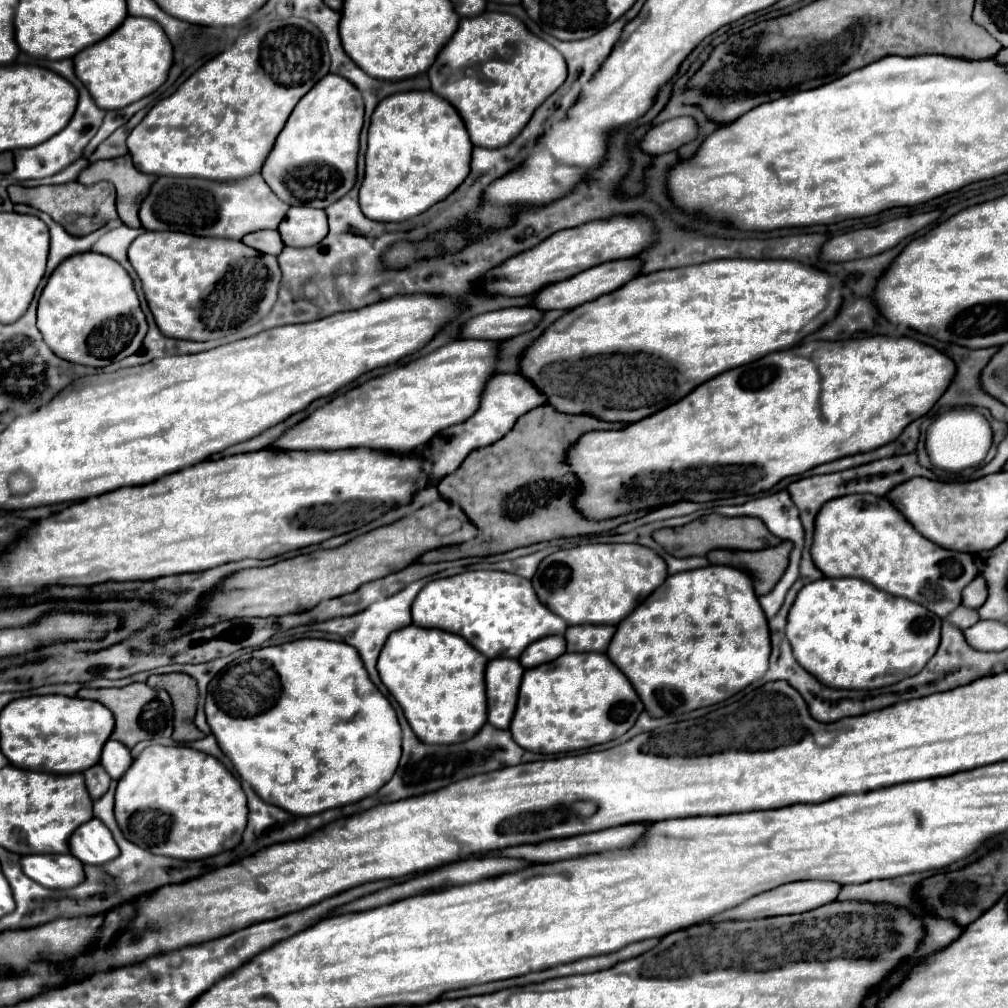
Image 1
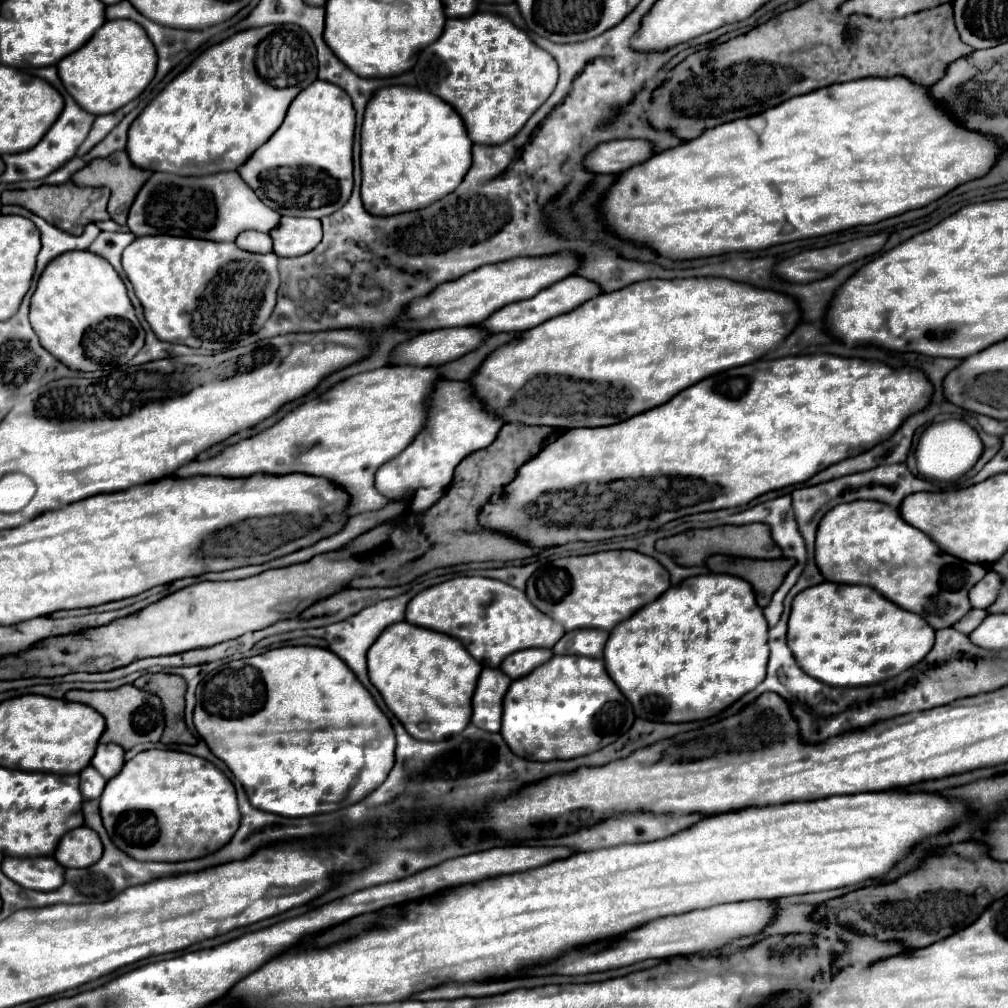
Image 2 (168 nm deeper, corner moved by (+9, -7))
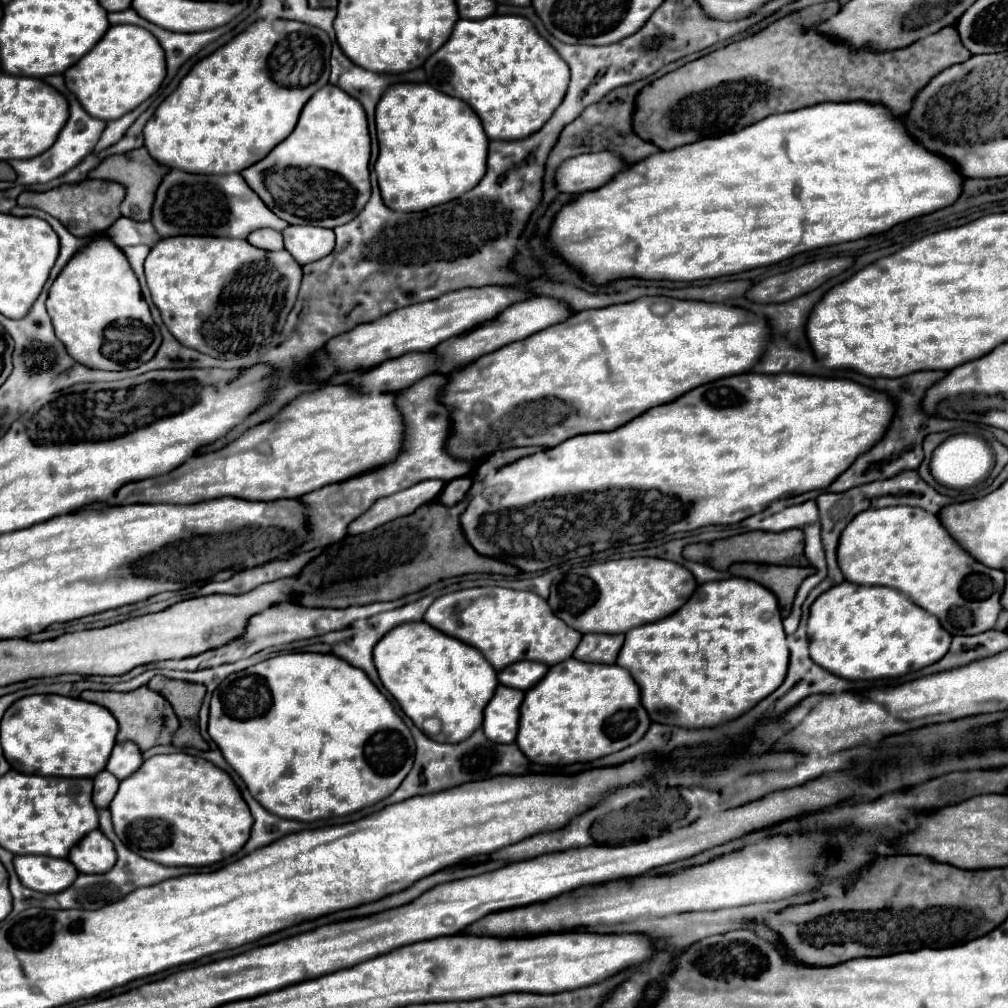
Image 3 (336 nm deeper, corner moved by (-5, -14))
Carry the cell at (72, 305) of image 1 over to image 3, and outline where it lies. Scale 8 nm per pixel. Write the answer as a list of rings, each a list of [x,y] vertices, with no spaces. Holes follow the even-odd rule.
[[[105,231],[81,247],[53,281],[47,313],[67,353],[85,367],[103,371],[135,369],[147,363],[161,345],[161,333],[153,323],[149,305],[141,297],[139,281],[125,253]]]

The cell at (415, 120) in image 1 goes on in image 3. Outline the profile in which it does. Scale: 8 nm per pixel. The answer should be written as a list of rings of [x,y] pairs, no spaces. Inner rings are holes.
[[[397,83],[389,85],[381,101],[377,103],[377,139],[379,157],[375,161],[375,173],[381,189],[381,197],[387,207],[397,211],[423,211],[433,205],[447,203],[467,193],[485,175],[487,145],[489,139],[479,123],[479,117],[461,99],[449,97],[429,83]]]

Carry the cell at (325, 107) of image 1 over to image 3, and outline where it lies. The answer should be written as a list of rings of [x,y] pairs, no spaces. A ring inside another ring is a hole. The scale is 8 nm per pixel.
[[[327,83],[307,101],[293,133],[241,175],[263,203],[289,225],[333,229],[355,219],[369,201],[369,149],[367,117],[361,103]]]

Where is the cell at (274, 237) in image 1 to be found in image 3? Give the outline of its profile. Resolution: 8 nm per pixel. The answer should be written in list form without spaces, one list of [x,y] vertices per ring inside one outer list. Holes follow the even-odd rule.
[[[257,229],[257,231],[251,231],[247,241],[255,247],[261,247],[265,251],[277,251],[277,249],[283,249],[283,237],[279,231],[275,229]]]

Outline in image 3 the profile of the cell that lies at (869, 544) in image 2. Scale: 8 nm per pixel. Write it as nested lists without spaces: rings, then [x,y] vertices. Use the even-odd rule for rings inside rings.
[[[885,507],[869,509],[859,513],[851,525],[845,527],[839,549],[837,549],[839,567],[847,581],[859,585],[885,585],[903,591],[919,607],[935,615],[951,635],[979,635],[993,629],[1001,613],[1001,593],[1005,587],[1005,571],[991,569],[975,561],[941,525],[935,513],[929,513],[919,507]]]

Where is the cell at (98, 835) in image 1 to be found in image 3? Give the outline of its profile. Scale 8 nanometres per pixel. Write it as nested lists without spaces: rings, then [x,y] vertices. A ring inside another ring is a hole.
[[[95,829],[71,849],[69,859],[81,873],[105,873],[115,865],[117,855],[113,843]]]

